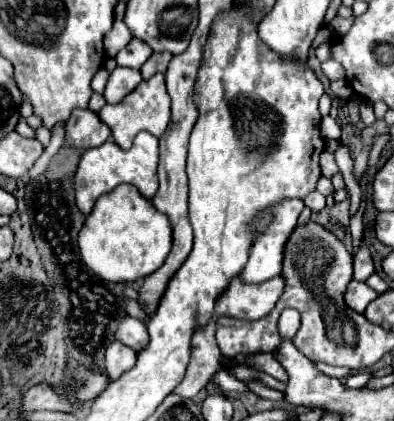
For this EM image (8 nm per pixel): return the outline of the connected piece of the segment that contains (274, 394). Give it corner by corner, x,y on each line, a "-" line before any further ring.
248,380
248,382
244,382
246,386
248,386
248,390
250,392
254,392
256,396
260,396
260,398
266,398
266,400
282,400
282,392
278,392
278,390
272,390
272,388
268,388
266,384
262,384
260,380

